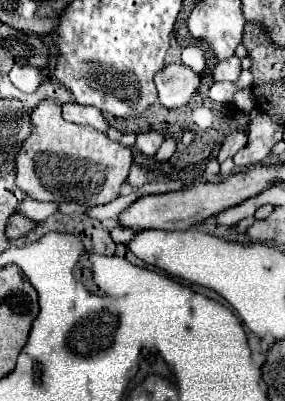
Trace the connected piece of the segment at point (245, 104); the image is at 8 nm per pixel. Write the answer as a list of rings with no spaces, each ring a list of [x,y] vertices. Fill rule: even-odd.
[[[242,88],[234,94],[234,106],[242,112],[250,112],[254,108],[256,100],[254,100],[254,94],[252,94],[252,88]]]

